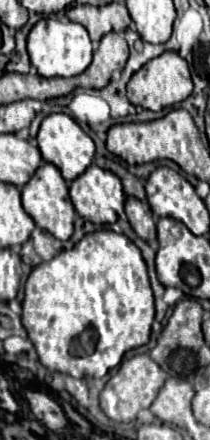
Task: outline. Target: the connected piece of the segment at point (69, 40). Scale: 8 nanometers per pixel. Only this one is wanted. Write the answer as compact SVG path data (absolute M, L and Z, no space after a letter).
M42 18L32 26L26 42L28 42L30 62L38 70L38 74L44 78L78 76L92 62L92 42L86 34L86 28L76 22L62 22L58 18Z

